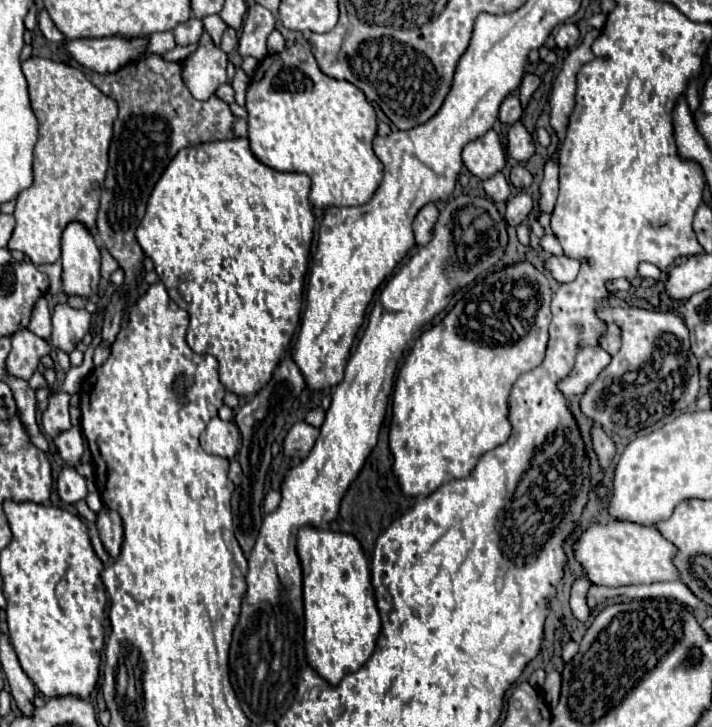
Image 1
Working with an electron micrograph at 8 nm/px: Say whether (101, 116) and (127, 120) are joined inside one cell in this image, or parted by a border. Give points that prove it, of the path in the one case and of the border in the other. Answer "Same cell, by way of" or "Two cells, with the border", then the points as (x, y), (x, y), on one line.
Two cells, with the border (90, 76), (94, 86), (97, 86), (104, 94), (114, 98), (118, 103), (118, 115), (113, 125), (113, 136), (109, 147), (109, 162), (106, 172)

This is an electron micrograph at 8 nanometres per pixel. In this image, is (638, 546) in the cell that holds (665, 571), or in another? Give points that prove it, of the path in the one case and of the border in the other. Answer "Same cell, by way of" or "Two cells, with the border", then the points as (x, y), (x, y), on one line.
Same cell, by way of (663, 572)

